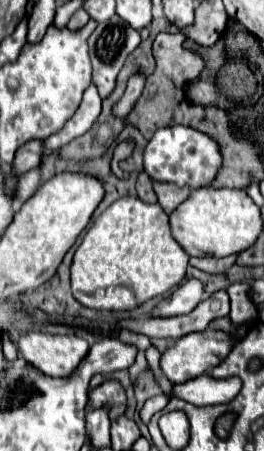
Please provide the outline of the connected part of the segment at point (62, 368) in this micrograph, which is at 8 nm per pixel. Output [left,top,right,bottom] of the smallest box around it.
[17,330,89,376]

